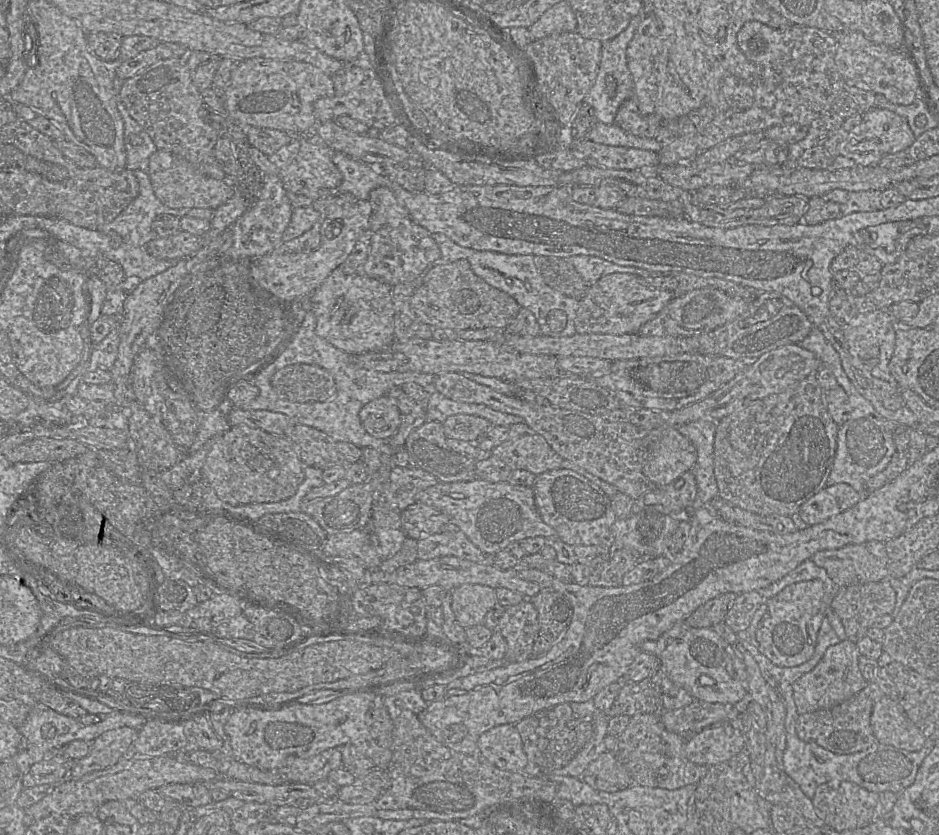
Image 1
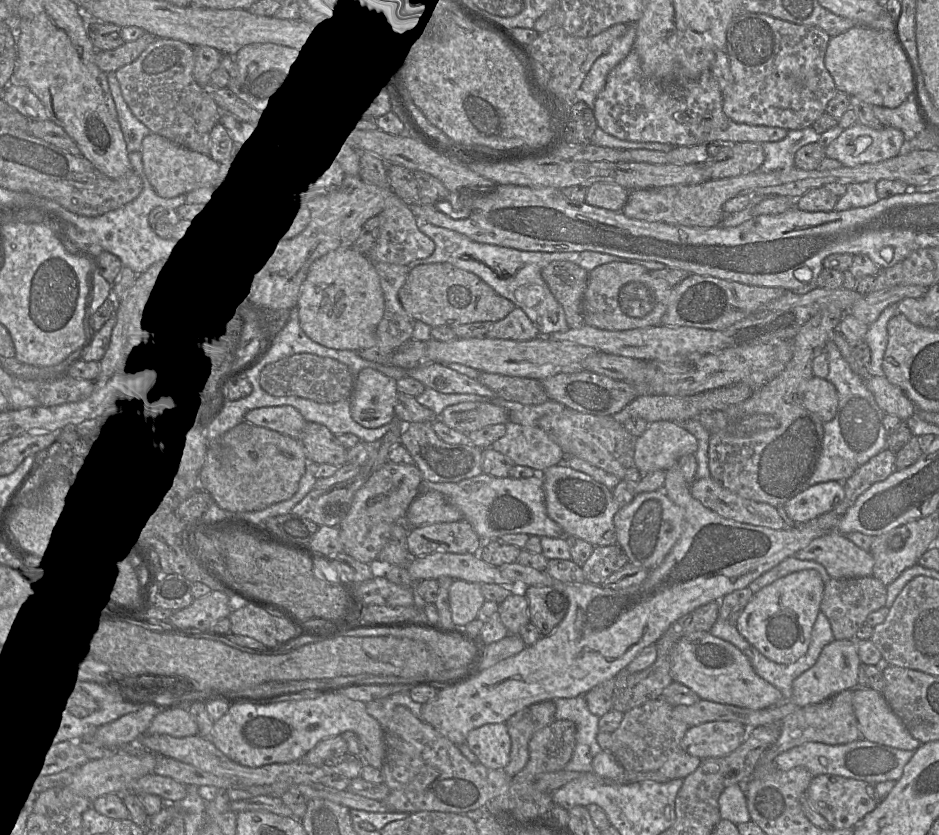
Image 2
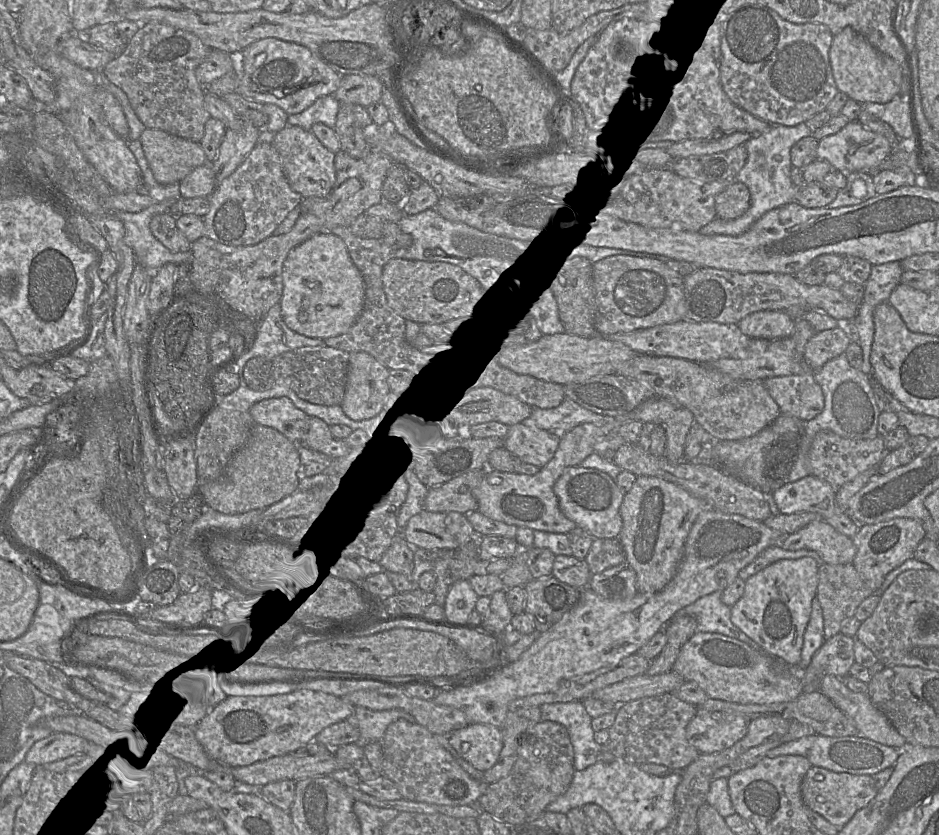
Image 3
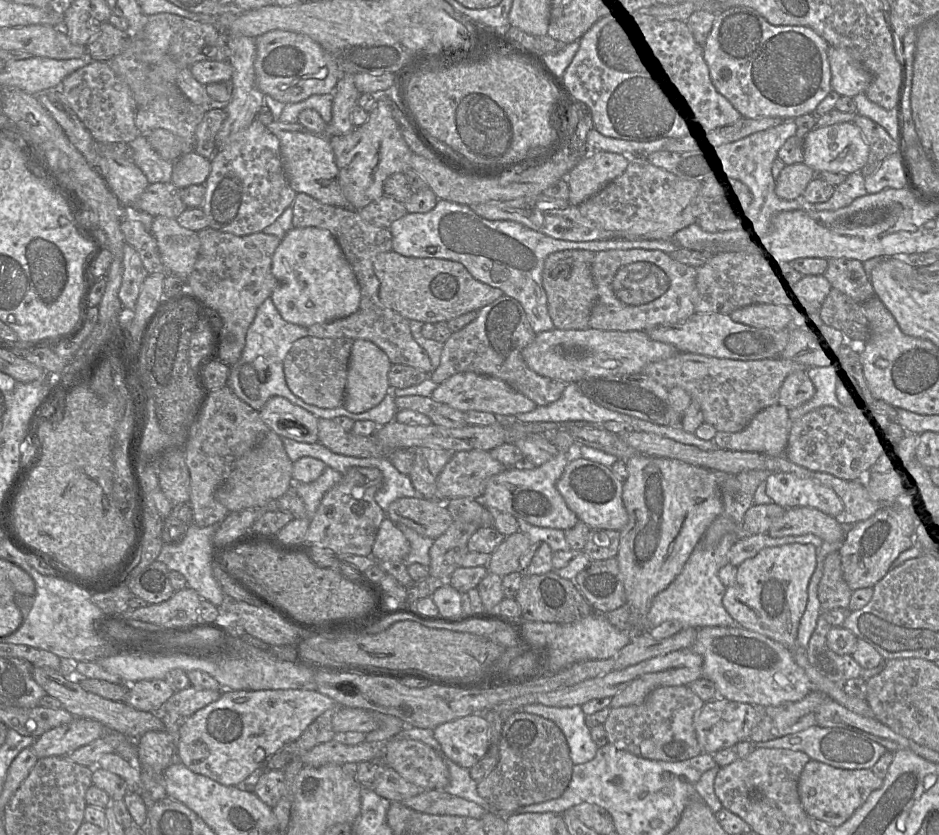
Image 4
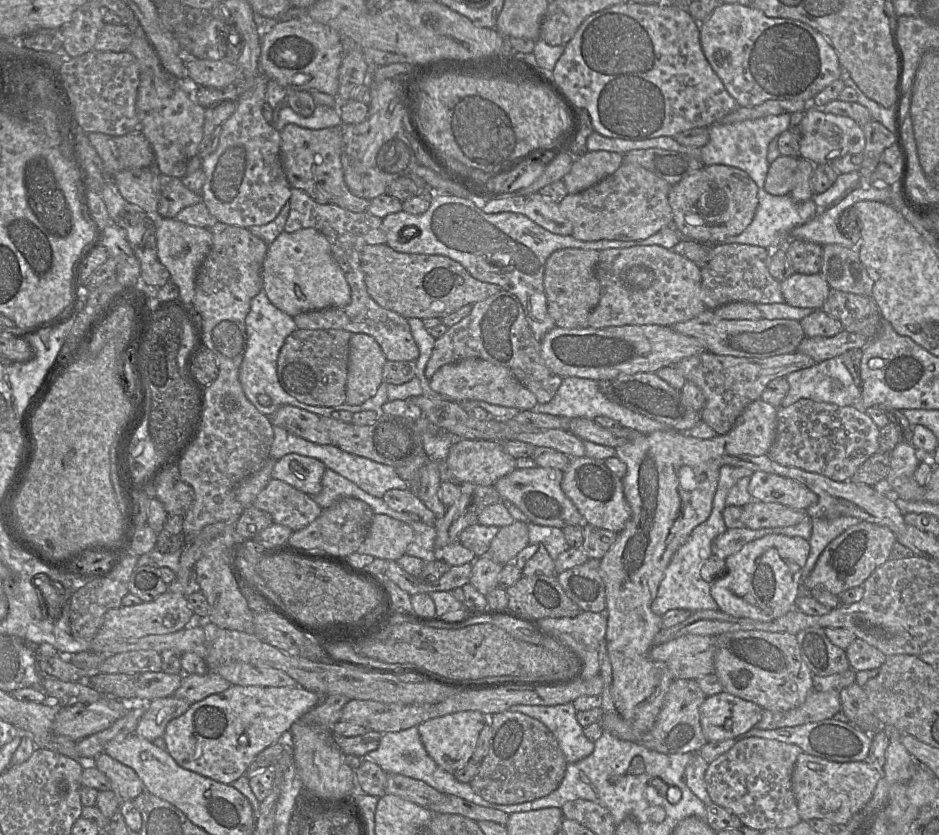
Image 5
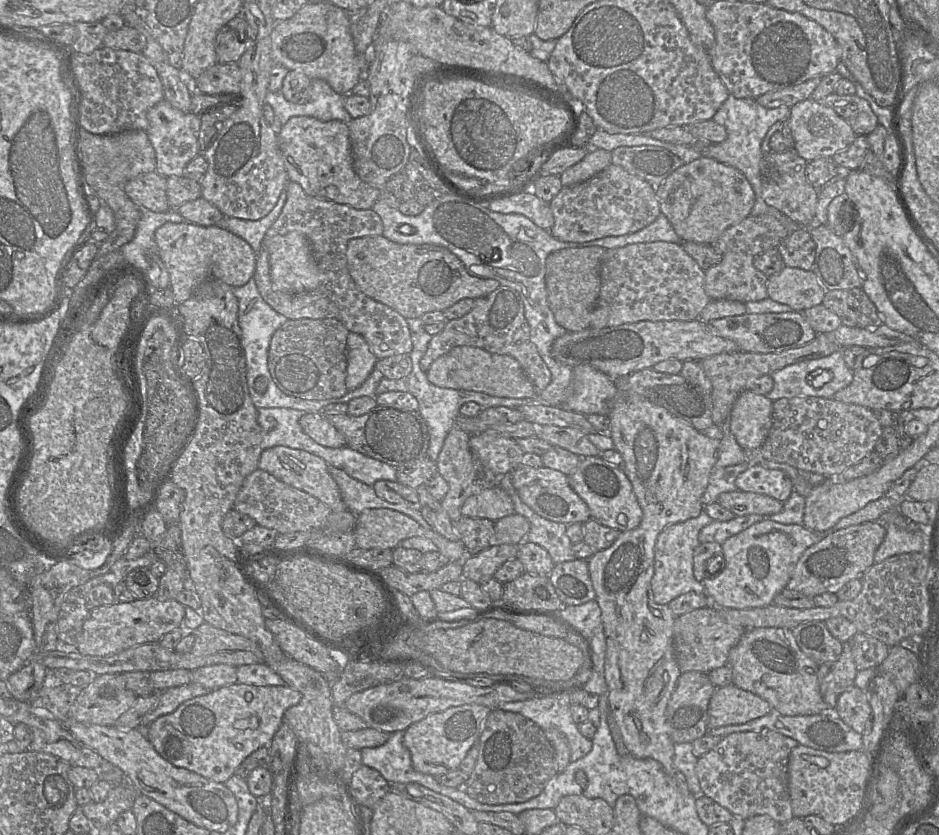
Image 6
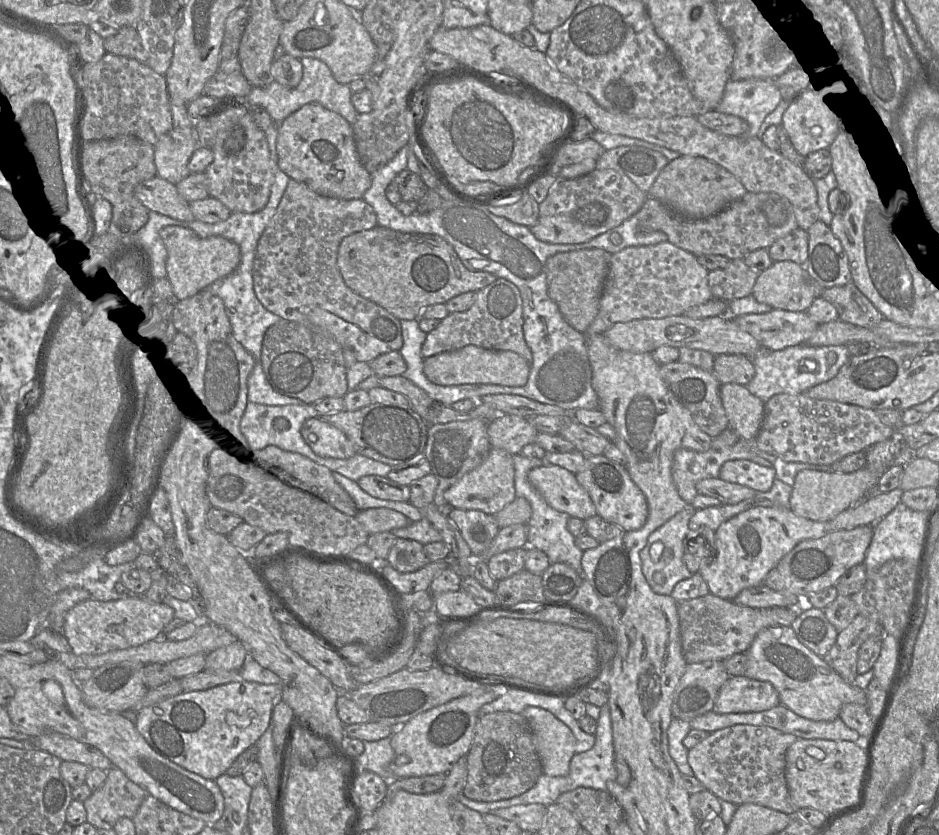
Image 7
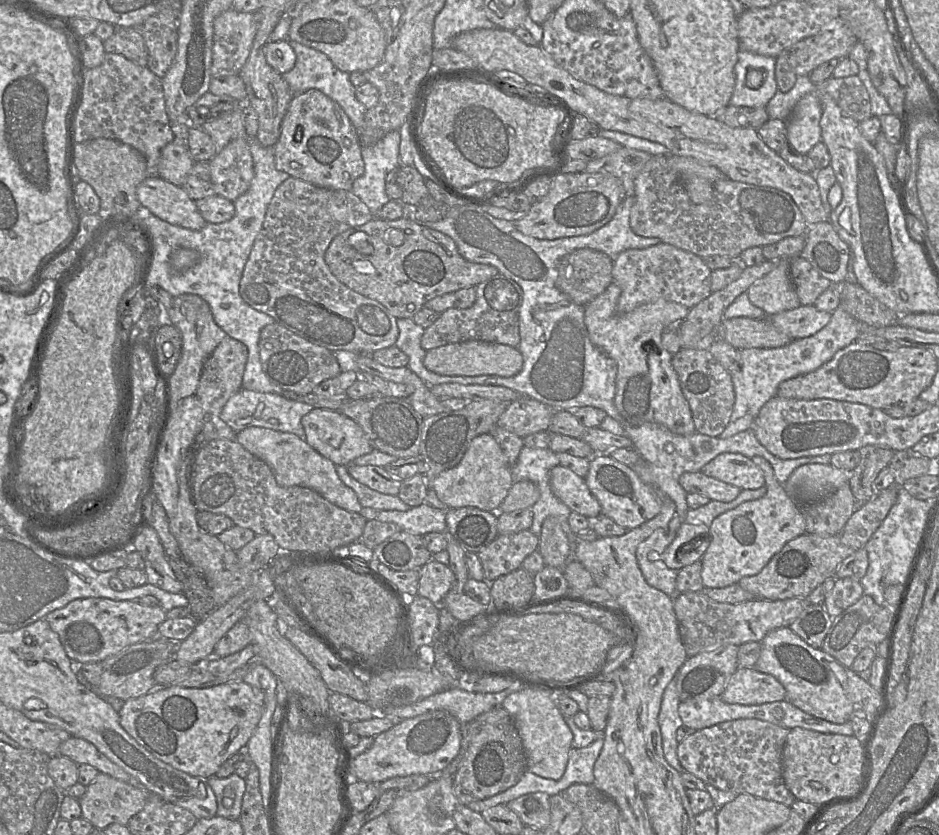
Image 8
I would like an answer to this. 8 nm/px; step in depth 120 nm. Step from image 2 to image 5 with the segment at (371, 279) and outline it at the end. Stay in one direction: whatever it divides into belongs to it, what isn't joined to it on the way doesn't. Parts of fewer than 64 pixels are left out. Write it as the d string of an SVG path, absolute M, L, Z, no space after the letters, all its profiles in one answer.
M302 228L292 233L282 232L268 245L262 265L262 289L270 301L281 311L294 317L303 312L328 307L343 307L351 300L351 291L345 275L334 260L327 238L314 228Z

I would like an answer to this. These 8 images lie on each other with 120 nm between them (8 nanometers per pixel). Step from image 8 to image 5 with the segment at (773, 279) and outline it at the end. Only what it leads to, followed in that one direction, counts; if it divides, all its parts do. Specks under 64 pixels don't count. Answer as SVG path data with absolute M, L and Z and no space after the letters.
M795 272L780 282L785 302L793 307L821 309L826 301L830 286L819 274L801 274Z

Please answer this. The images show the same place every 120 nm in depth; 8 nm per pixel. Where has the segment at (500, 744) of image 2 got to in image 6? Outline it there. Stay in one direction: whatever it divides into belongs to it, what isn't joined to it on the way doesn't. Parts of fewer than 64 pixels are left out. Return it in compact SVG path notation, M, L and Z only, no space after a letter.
M466 704L430 714L411 724L405 730L403 744L410 751L413 768L434 777L459 769L468 751L477 742L481 727L490 712L487 706Z

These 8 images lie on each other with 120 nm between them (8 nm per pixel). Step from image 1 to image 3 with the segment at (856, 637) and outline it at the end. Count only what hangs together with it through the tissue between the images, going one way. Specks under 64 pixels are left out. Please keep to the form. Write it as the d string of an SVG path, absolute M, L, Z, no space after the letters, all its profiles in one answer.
M851 563L828 564L818 566L817 598L822 607L824 618L824 638L830 639L840 632L843 620L854 617L859 604L874 594L874 591L864 582Z

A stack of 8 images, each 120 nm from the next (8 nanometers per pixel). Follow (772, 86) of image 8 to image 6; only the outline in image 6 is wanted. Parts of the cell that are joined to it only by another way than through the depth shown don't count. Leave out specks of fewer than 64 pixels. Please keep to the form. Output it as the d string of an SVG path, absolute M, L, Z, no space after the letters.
M730 94L713 116L713 120L717 124L726 128L726 140L719 144L709 145L705 150L697 152L700 153L701 157L715 159L720 163L729 165L741 171L751 184L756 196L755 205L752 209L751 215L757 216L767 213L772 214L777 217L786 226L789 233L791 233L794 230L806 227L797 225L779 210L766 204L764 199L761 197L762 183L760 174L760 163L763 158L761 143L769 128L775 122L788 118L789 113L790 107L785 105L768 109L758 104L756 99L740 99Z

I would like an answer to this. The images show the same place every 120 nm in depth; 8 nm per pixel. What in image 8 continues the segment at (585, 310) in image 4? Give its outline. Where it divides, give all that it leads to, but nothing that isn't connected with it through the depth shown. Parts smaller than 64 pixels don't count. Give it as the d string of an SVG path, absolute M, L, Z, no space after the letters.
M589 248L576 249L556 266L556 287L573 302L585 306L613 282L613 259Z

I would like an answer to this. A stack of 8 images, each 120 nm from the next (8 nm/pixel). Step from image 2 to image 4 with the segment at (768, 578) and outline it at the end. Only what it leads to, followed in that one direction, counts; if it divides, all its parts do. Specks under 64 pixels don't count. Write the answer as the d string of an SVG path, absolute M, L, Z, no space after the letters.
M767 534L740 536L728 552L729 564L738 567L743 561L754 557L760 550L784 544L812 544L815 548L821 546L823 540L814 534L797 536L771 537Z

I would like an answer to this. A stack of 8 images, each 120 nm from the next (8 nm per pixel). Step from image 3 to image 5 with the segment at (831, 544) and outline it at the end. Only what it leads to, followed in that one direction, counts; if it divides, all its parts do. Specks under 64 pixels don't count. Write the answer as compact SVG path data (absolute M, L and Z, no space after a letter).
M754 498L742 507L741 520L750 529L776 528L797 525L806 514L806 511Z

